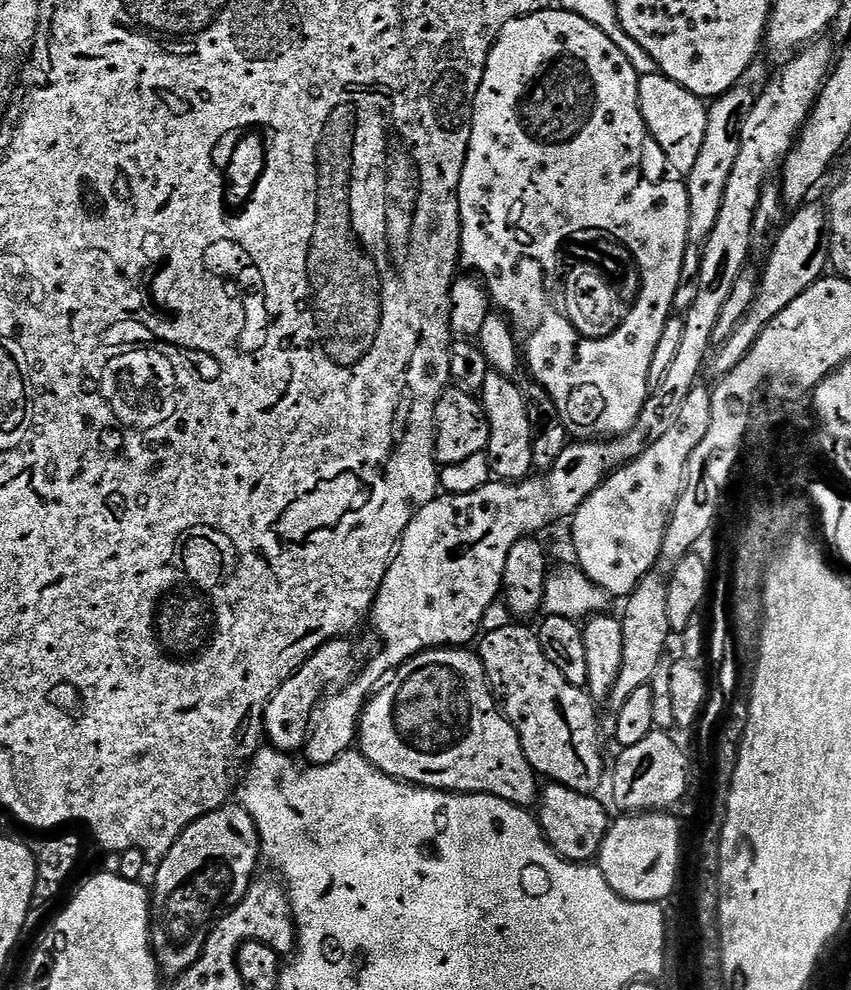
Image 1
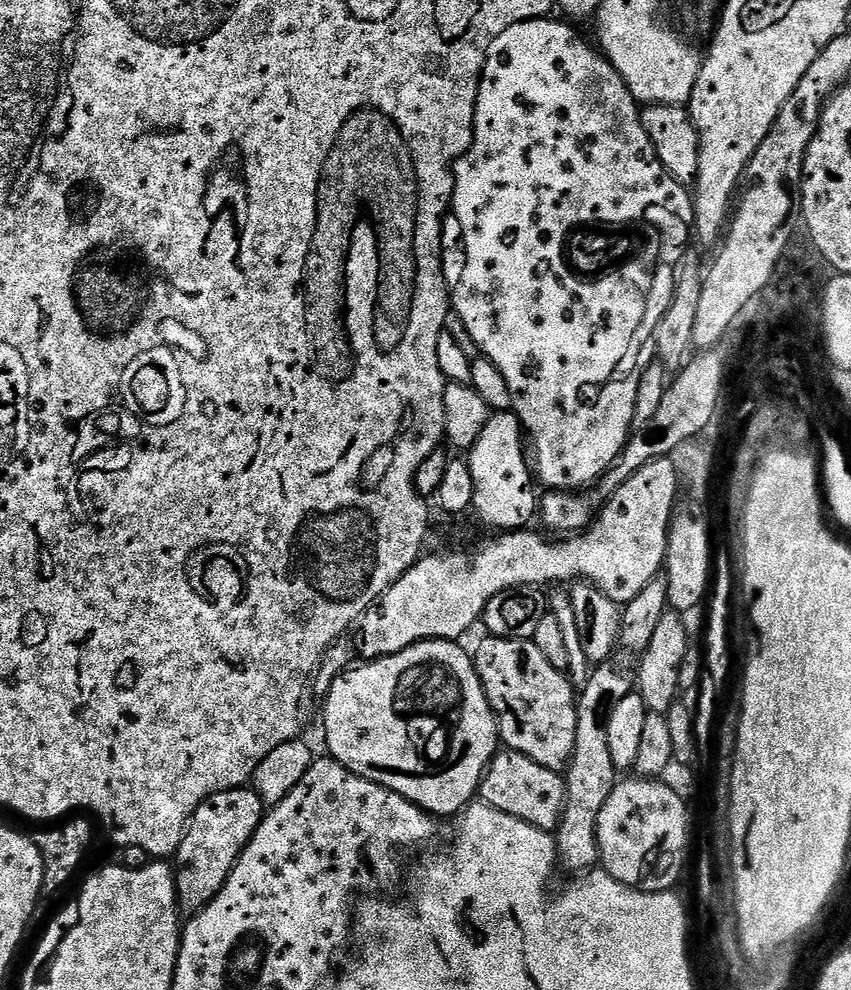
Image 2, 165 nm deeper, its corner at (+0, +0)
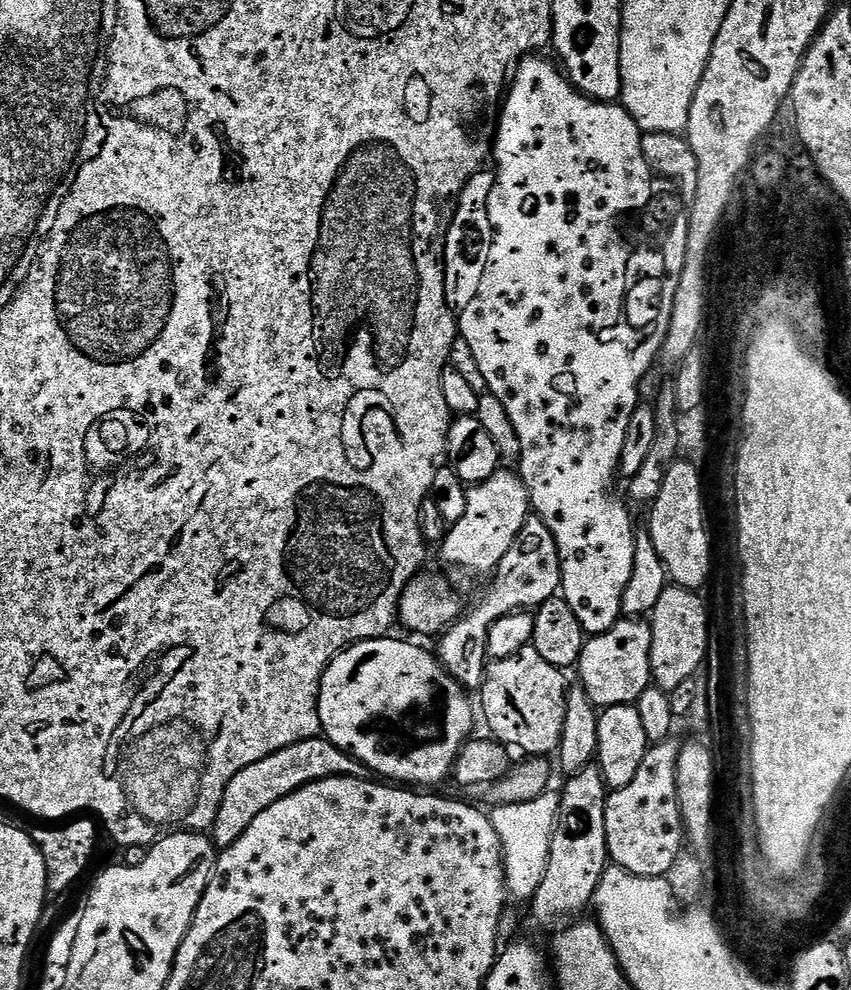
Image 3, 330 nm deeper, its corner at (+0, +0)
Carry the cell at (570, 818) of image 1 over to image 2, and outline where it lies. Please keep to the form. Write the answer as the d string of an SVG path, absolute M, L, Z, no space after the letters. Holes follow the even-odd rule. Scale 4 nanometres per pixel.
M502 750L485 772L478 794L492 808L526 821L536 829L552 832L559 827L564 814L567 781L557 769L540 766L520 752Z

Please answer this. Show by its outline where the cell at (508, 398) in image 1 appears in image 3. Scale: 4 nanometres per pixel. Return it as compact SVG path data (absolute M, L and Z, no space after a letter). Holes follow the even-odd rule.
M498 470L493 476L486 478L486 482L468 488L466 511L456 524L445 531L444 539L439 545L440 556L452 568L461 568L464 572L487 577L495 573L502 558L506 558L506 550L514 546L514 538L518 538L518 530L522 530L529 515L528 488L523 480L515 471Z

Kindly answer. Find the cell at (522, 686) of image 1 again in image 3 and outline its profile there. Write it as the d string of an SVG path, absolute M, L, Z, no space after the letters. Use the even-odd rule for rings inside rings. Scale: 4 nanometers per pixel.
M526 647L518 650L518 654L510 654L510 658L502 658L501 660L492 660L488 667L484 670L484 683L478 689L480 695L480 704L478 700L478 708L484 711L484 720L488 723L488 728L493 737L501 744L507 746L509 749L521 748L525 753L523 754L528 758L548 758L559 749L560 739L562 738L562 722L566 718L566 698L568 697L568 690L570 687L569 681L564 681L565 673L561 669L550 666L550 662L546 662L546 658L542 658L542 654L538 654L538 650L532 647Z

